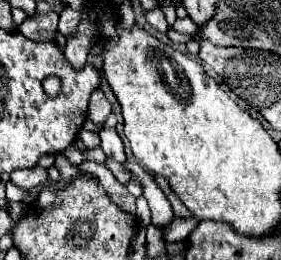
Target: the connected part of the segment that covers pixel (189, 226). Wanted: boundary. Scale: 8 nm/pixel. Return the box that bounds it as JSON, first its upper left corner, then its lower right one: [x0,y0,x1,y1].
[164,217,199,243]

